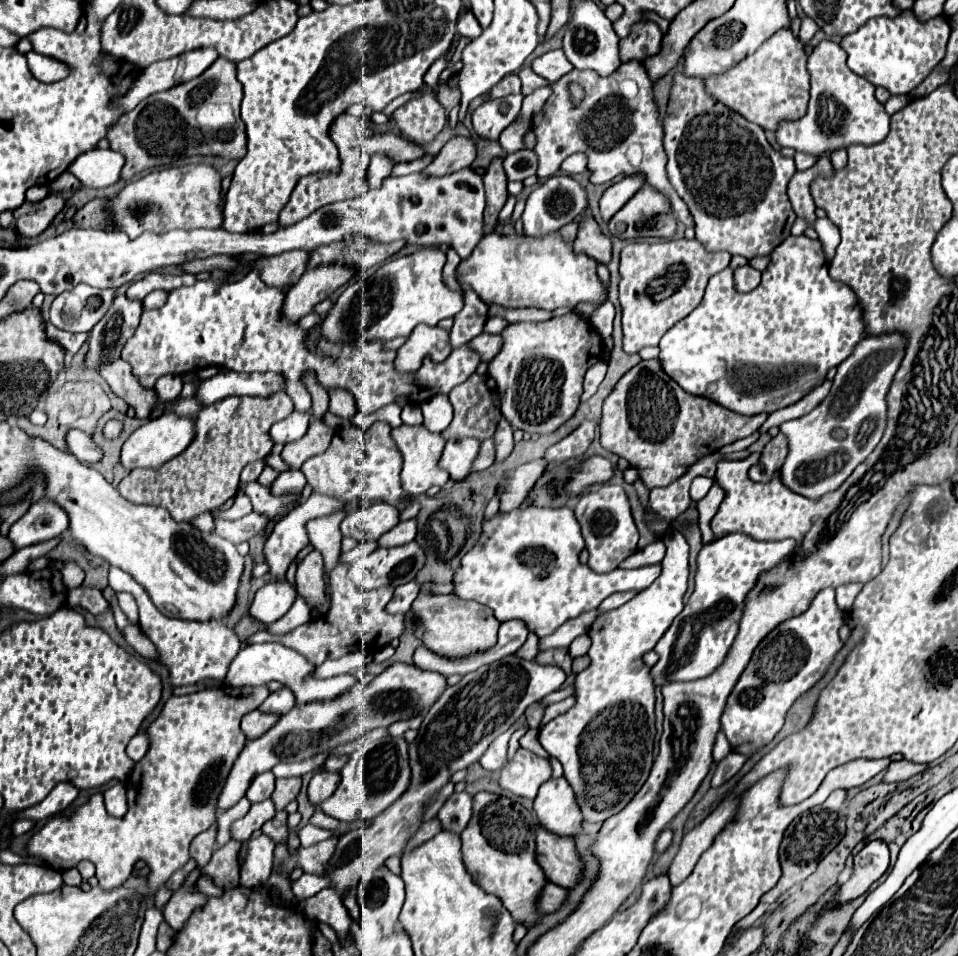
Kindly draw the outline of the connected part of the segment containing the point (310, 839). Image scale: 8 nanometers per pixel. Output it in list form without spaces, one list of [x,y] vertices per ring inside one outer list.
[[[306,824],[302,830],[300,830],[300,842],[302,846],[312,846],[312,844],[318,844],[322,840],[328,840],[328,838],[334,838],[334,830],[324,830],[324,828],[318,828],[314,824]]]

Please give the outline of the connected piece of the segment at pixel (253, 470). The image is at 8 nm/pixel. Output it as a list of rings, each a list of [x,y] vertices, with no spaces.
[[[258,460],[245,466],[240,475],[240,492],[242,492],[242,482],[248,482],[248,480],[258,480],[258,476],[260,476],[265,465],[264,460]]]

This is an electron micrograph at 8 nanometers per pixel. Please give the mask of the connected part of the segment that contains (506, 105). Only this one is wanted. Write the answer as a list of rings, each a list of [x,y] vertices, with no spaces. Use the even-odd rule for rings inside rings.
[[[522,93],[510,94],[498,100],[488,100],[480,108],[476,108],[476,112],[472,114],[472,126],[476,136],[484,140],[498,140],[504,126],[508,126],[518,116],[524,97]]]

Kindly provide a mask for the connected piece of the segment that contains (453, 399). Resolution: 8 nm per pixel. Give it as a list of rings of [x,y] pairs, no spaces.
[[[472,374],[464,384],[456,386],[450,392],[450,404],[454,408],[454,420],[448,426],[448,432],[442,432],[442,436],[446,440],[454,440],[454,438],[460,440],[460,438],[466,438],[466,436],[486,440],[486,438],[490,438],[494,434],[498,422],[502,420],[498,388],[496,388],[496,382],[488,374],[484,374],[484,376]]]

